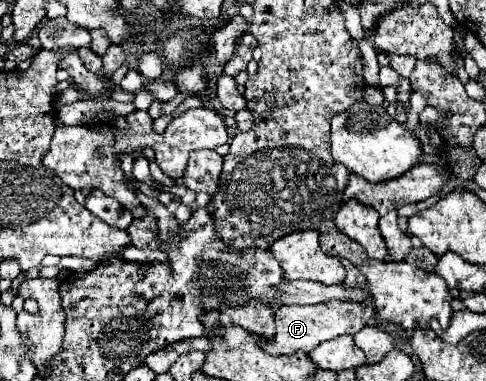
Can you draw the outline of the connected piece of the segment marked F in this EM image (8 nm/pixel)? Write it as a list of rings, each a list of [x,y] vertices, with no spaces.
[[[332,299],[326,303],[318,303],[318,305],[288,305],[288,307],[280,307],[274,313],[274,323],[276,323],[276,335],[274,339],[266,341],[264,345],[258,343],[260,347],[266,349],[266,353],[272,355],[284,355],[284,353],[296,353],[296,351],[304,351],[310,353],[316,345],[330,341],[338,335],[354,335],[358,333],[368,319],[374,315],[374,309],[368,307],[366,303],[354,303],[354,301],[340,301],[340,299]]]

